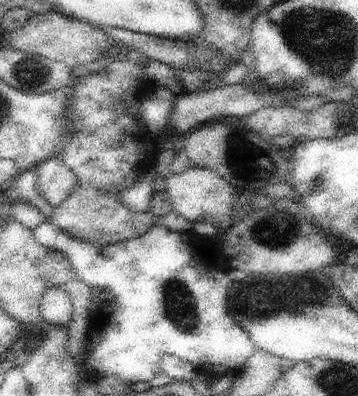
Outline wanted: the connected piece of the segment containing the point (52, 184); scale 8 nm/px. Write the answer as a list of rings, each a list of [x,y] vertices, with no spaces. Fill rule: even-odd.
[[[61,156],[40,163],[36,168],[36,175],[38,191],[42,193],[42,197],[46,197],[53,209],[72,195],[78,183],[76,173],[64,163]]]

